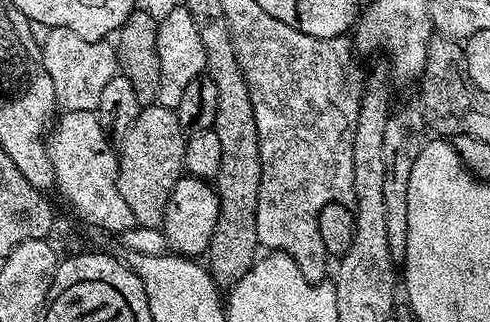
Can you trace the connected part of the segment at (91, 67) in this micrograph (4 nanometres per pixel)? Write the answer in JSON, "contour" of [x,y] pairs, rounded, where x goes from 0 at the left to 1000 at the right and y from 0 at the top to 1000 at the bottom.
{"contour":[[[108,81],[92,106],[98,109],[86,118],[86,177],[102,248],[110,248],[116,332],[124,345],[202,345],[208,283],[241,227],[235,140],[220,124],[167,124],[167,112],[124,81]]]}

